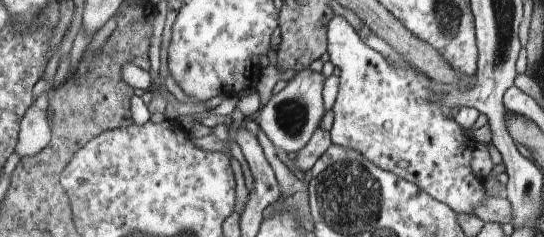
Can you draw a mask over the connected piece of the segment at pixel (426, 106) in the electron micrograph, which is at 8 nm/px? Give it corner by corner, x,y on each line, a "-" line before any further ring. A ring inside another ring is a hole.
335,16
329,23
328,38
329,59
333,66
341,72
339,78
339,93
337,94
337,99
335,100
335,104
332,108
334,113
334,122
330,130
332,143
348,149
360,151
361,154
364,154
371,162
376,163
377,166
380,166
382,169
392,171
393,174
396,174
401,178
408,179
409,182
416,183
417,186
420,186
424,191
428,191
434,199
448,204
448,206
450,206
450,208
452,208
456,213
470,214
477,204
484,199
485,194
482,190
484,189
482,182
474,178
474,176
472,176
472,172
470,172
470,168
468,168
468,162
470,162
471,159
470,152
472,152
474,140
472,140
472,138
465,138
462,135
462,128
456,124
455,118
450,117
450,109
444,108
444,106
440,106
440,104
428,99
428,97
434,98
434,95
440,95
434,93
434,90
430,88
430,86
432,86
430,78
428,76
422,76
422,74
419,75
418,72
414,72
414,70
411,70
410,68
397,68
396,66
390,66
390,64
386,62
386,58
384,58
378,50
374,50
374,48
370,48
368,44
364,44
364,42
362,42
361,36
357,34
357,31
352,28
352,24
350,24
344,16

